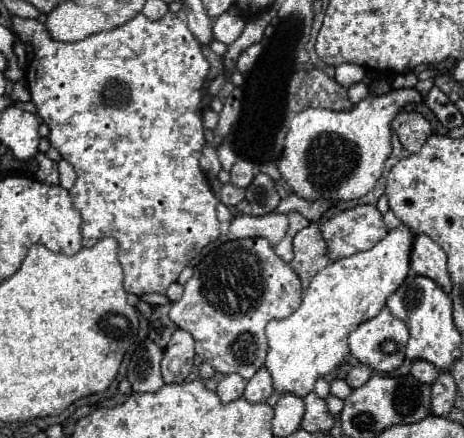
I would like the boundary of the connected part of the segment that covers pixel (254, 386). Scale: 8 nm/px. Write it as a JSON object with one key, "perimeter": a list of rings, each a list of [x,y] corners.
{"perimeter":[[[259,369],[259,371],[247,381],[247,387],[245,387],[243,397],[245,397],[249,403],[261,403],[261,401],[265,401],[271,393],[273,393],[273,381],[271,381],[271,377],[269,377],[269,371],[267,371],[267,369]]]}

